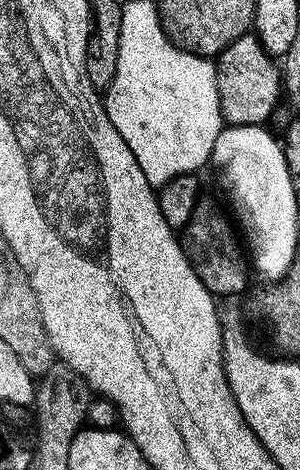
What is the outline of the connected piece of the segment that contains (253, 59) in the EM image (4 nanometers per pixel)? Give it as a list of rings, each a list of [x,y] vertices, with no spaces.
[[[248,34],[237,38],[225,51],[214,57],[217,94],[221,114],[228,125],[249,126],[268,123],[281,96],[281,68],[261,46],[258,36]]]

